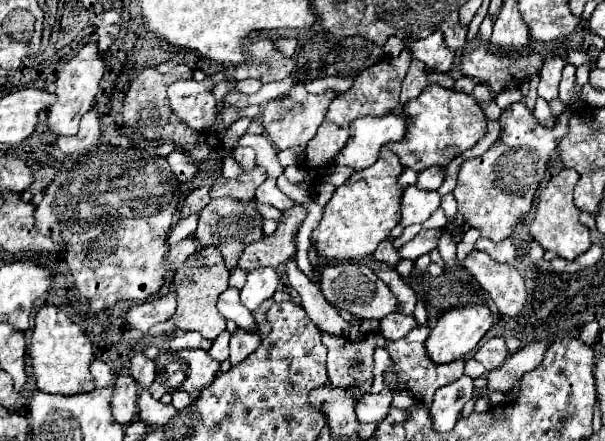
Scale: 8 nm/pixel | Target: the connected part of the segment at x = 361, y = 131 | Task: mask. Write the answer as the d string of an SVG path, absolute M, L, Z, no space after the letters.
M404 114L388 116L364 116L356 118L350 126L350 138L332 162L336 166L348 166L354 172L372 166L378 160L380 148L388 142L400 142L406 134L408 118Z

